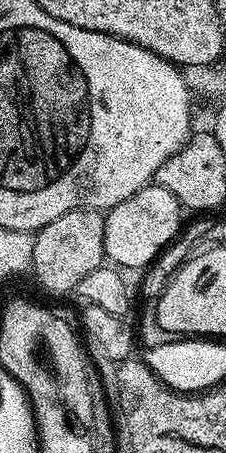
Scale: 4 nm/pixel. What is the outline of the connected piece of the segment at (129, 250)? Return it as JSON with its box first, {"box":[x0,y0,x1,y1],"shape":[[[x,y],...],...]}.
{"box":[104,184,181,271],"shape":[[[154,184],[142,186],[136,194],[129,196],[129,200],[121,200],[121,204],[106,211],[104,259],[124,271],[142,271],[151,266],[180,233],[179,214],[181,215],[179,201],[173,192],[169,192],[169,188]]]}

